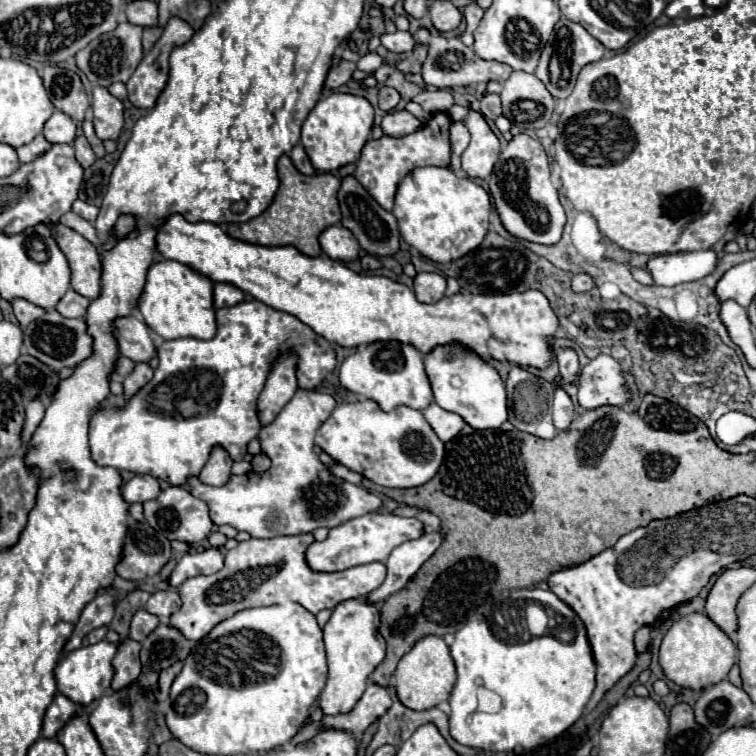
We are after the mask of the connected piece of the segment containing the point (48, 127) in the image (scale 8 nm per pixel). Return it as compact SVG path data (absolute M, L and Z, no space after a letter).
M54 110L50 120L44 124L44 136L52 144L72 144L76 138L76 122L68 114Z

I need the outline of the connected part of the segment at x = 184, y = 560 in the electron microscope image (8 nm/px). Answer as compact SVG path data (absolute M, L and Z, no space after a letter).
M208 548L198 554L184 554L176 568L172 570L168 584L178 588L186 578L200 576L200 574L214 574L224 566L224 556L218 548Z

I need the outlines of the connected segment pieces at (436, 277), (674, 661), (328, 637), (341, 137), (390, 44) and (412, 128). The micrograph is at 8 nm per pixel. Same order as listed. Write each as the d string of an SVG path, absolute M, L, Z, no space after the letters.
M420 272L414 278L414 292L420 302L438 302L446 292L446 278L442 274Z
M692 612L672 622L670 630L664 634L660 644L660 666L668 680L676 682L682 688L700 690L708 684L720 682L728 676L730 668L736 664L736 646L734 642L708 618L704 612Z
M366 598L346 600L334 608L332 618L326 622L324 642L328 654L328 682L320 696L320 708L324 714L346 714L350 712L366 690L368 676L384 660L386 642L378 632L380 612L370 606Z
M332 92L326 98L322 98L314 106L314 110L306 116L300 130L300 144L304 146L312 166L318 172L336 172L338 168L354 164L358 160L360 150L370 138L372 120L374 120L374 110L366 98Z
M396 30L394 34L384 32L384 34L380 36L380 42L382 42L382 46L384 46L386 50L396 52L396 54L406 54L406 52L412 52L412 48L414 48L414 38L412 38L412 34L410 34L410 32L400 32L400 30Z
M388 112L380 124L382 132L392 138L402 138L406 134L414 134L422 128L422 122L414 118L410 112Z

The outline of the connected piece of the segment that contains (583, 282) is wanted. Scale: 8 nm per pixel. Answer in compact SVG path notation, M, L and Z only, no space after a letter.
M574 274L570 288L574 292L588 292L588 290L594 288L594 280L588 274Z

